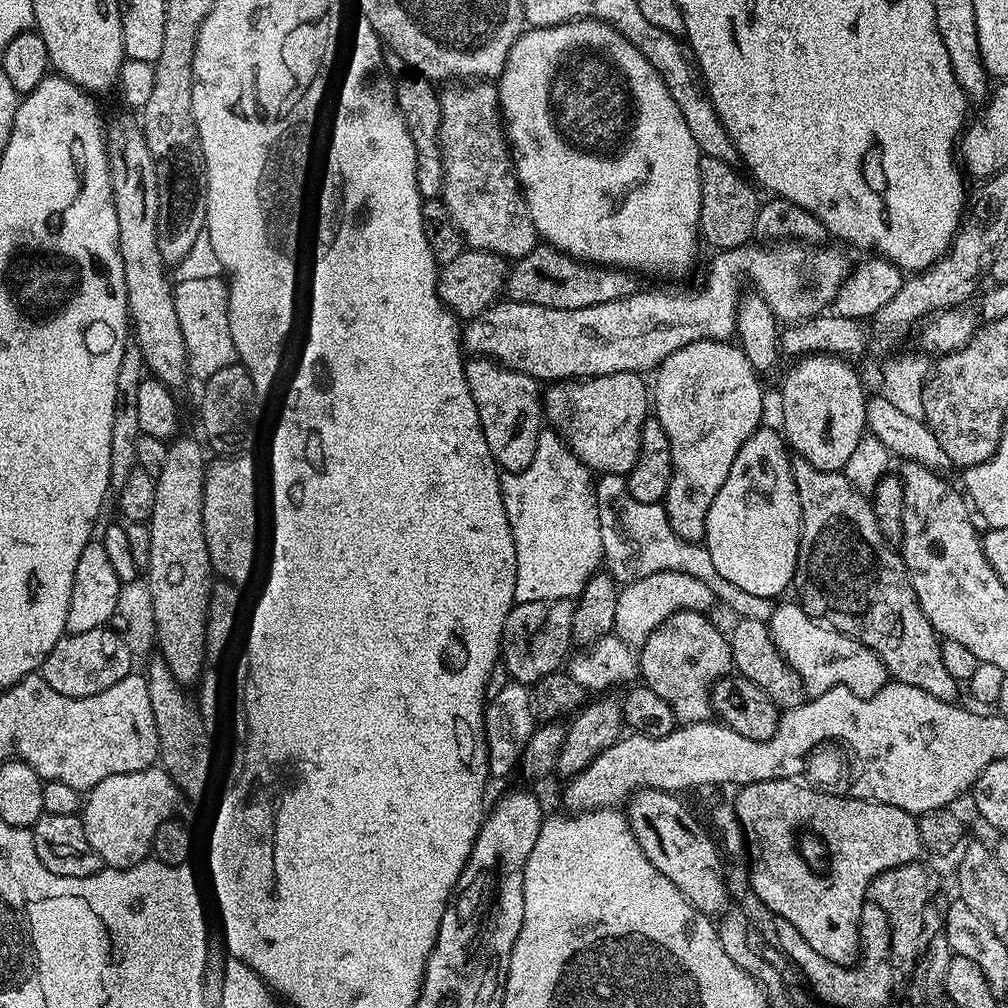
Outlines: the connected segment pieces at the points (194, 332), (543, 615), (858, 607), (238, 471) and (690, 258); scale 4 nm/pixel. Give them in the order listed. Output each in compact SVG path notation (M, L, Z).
M192 276L172 289L174 314L177 315L188 359L186 372L197 382L208 380L210 374L222 370L222 366L230 366L236 360L228 322L228 286L217 276Z
M543 600L542 602L513 605L505 628L505 643L502 648L502 662L515 683L534 686L544 677L559 671L571 653L572 600Z
M792 456L792 473L800 503L802 543L796 563L796 575L802 580L804 576L804 585L801 586L798 597L804 612L874 650L878 658L882 658L889 677L895 678L899 683L918 686L926 690L926 694L934 694L934 698L939 700L955 701L958 681L952 677L950 670L946 670L946 662L942 662L941 637L926 618L914 594L914 586L908 577L903 555L888 544L886 538L882 538L882 530L878 530L878 518L872 509L871 499L860 493L845 478L843 471L818 470L801 456Z
M228 454L223 458L216 460L207 465L204 473L204 493L202 494L202 526L204 527L204 541L208 547L208 560L212 563L212 571L221 581L237 586L245 586L256 576L256 567L261 567L262 556L260 560L260 480L262 484L262 476L256 473L256 464L250 457L244 456L248 454Z
M571 20L568 24L559 24L553 28L534 28L529 27L524 35L520 36L519 42L512 48L508 59L504 75L500 78L498 86L498 95L500 97L500 111L503 119L506 121L506 135L509 145L514 153L514 163L516 173L520 177L520 187L524 189L524 198L528 202L528 209L532 214L532 220L536 223L537 233L544 236L549 245L557 248L559 252L566 252L576 260L582 260L589 264L598 264L610 268L622 268L633 274L645 272L648 276L684 276L696 264L696 240L701 239L700 235L700 207L702 206L702 194L700 193L700 157L702 155L699 146L694 142L694 134L690 134L690 126L686 126L686 118L682 110L678 108L678 102L670 94L666 82L658 74L658 70L645 58L645 56L636 49L620 33L613 28L611 24L603 24L600 20Z

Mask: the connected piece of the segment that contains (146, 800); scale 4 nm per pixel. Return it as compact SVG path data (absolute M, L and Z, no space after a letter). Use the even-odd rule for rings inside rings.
M160 766L102 778L98 786L88 789L82 804L86 838L107 867L132 868L149 855L154 830L164 820L173 819L172 811L181 800L176 784Z

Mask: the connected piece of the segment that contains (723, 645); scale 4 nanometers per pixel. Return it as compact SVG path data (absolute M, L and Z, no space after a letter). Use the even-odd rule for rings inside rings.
M676 612L670 618L666 618L666 622L662 622L662 626L658 626L655 632L650 634L650 638L646 638L638 652L643 683L650 690L654 690L654 694L659 694L661 698L666 698L666 702L670 702L670 710L674 710L681 725L697 724L713 715L712 694L716 683L723 680L734 668L729 637L725 633L723 636L716 629L715 622L707 620L708 618L703 612Z

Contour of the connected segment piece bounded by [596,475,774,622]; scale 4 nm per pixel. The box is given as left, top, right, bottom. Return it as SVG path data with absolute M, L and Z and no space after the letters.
M601 475L596 480L596 501L600 511L604 564L617 585L633 584L659 572L681 572L706 582L713 597L719 603L721 600L726 607L733 608L737 617L765 622L771 618L774 604L769 597L746 594L738 586L726 582L726 578L714 570L714 562L708 556L707 547L683 540L670 526L670 518L663 503L635 500L628 491L625 477Z

